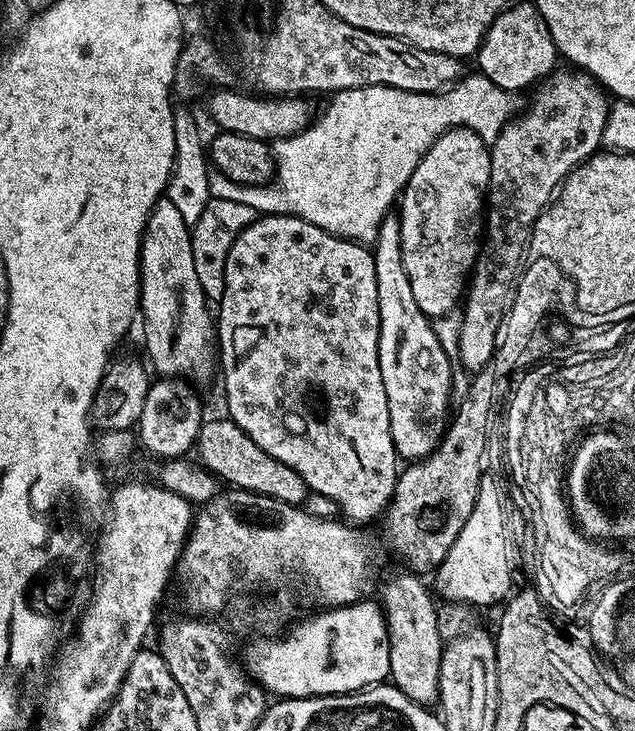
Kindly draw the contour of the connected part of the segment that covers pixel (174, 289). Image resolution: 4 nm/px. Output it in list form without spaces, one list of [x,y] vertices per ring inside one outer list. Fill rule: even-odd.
[[[162,198],[148,215],[144,238],[140,241],[140,306],[139,315],[144,316],[144,344],[148,347],[151,367],[160,371],[164,378],[189,378],[200,376],[214,368],[214,316],[204,305],[206,295],[199,282],[194,264],[192,229],[182,220],[181,211],[167,198]]]

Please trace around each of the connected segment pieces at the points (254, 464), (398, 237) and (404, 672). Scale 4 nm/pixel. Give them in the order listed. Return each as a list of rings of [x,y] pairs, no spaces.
[[[208,418],[200,425],[200,434],[194,445],[195,455],[200,455],[199,463],[223,483],[225,480],[225,485],[257,492],[283,504],[303,505],[310,493],[308,483],[297,472],[290,470],[290,466],[270,458],[270,454],[266,454],[266,450],[262,450],[262,446],[258,446],[258,442],[254,442],[254,438],[250,438],[250,434],[243,432],[233,420],[223,419]]]
[[[390,210],[382,218],[371,254],[378,282],[378,366],[382,370],[382,386],[386,386],[390,434],[396,443],[397,457],[404,462],[415,462],[431,456],[444,439],[450,420],[448,403],[454,400],[454,364],[435,336],[433,321],[414,302],[414,290],[410,290],[402,258],[402,222],[395,211]]]
[[[403,570],[384,588],[384,618],[388,622],[388,649],[390,650],[390,670],[388,671],[391,683],[396,685],[406,698],[421,706],[432,706],[440,698],[440,654],[444,651],[445,641],[440,640],[440,620],[436,617],[436,604],[433,593],[423,584],[419,575]]]

